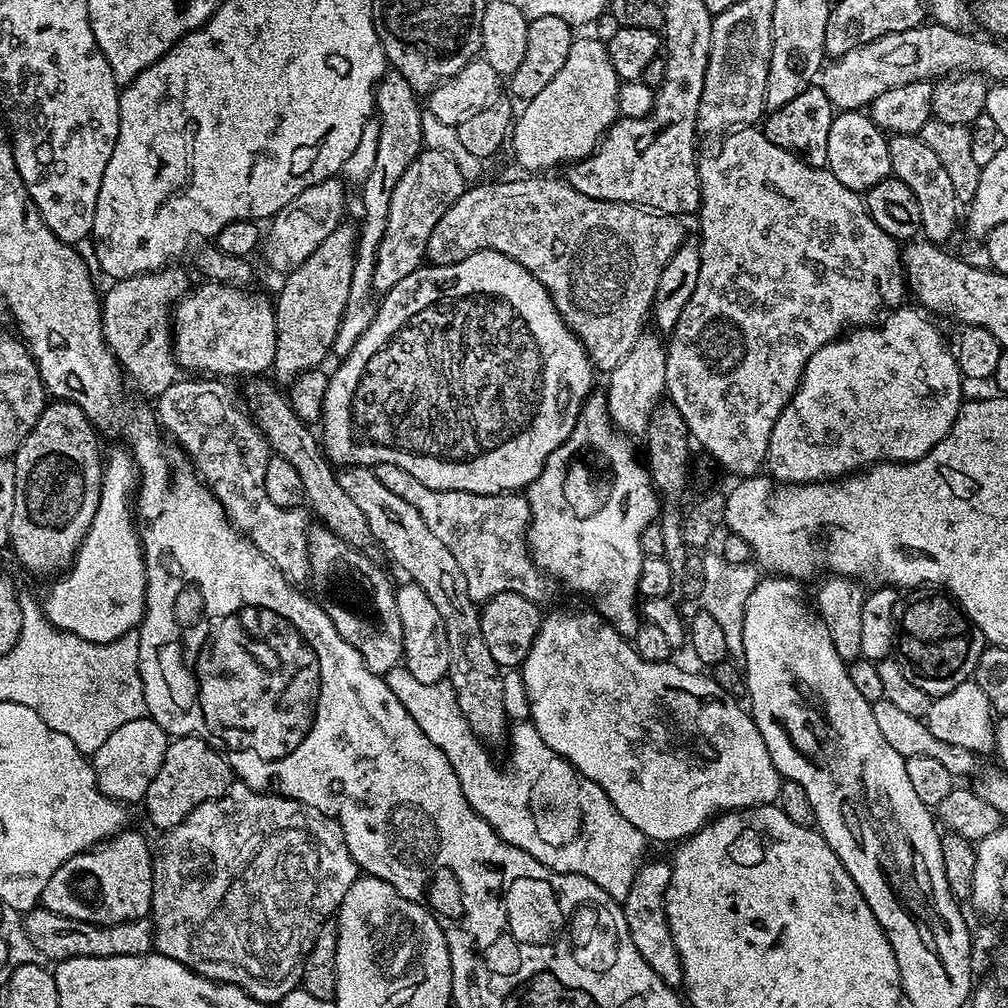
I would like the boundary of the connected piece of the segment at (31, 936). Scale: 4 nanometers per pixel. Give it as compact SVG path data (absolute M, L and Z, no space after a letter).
M37 906L23 917L28 940L45 956L45 961L59 962L70 958L118 958L119 956L146 956L153 951L156 930L151 919L127 920L117 924L95 924L76 921L69 916Z

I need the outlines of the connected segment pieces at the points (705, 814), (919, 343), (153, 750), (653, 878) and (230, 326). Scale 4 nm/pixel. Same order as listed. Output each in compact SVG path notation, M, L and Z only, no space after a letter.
M595 610L588 612L552 612L543 617L536 637L532 639L530 650L526 654L524 663L519 669L525 680L526 694L529 700L529 717L531 727L538 730L542 742L550 746L564 760L568 760L583 774L590 778L614 802L618 814L630 822L630 826L638 826L642 834L649 841L672 840L679 842L688 839L700 831L721 812L735 812L738 808L753 808L759 804L776 804L780 799L780 785L782 777L770 758L770 750L766 750L766 742L762 742L762 734L758 726L752 721L751 711L744 708L719 684L700 672L687 672L684 668L672 664L668 660L650 662L643 660L636 652L635 647L625 637L614 630Z
M900 306L889 311L892 313L884 321L882 321L883 319L879 321L880 328L876 328L877 326L856 326L845 331L829 344L819 348L810 358L810 362L806 362L800 385L790 398L790 402L782 410L782 414L778 414L778 418L770 430L766 472L773 481L780 484L814 484L821 480L835 480L855 474L872 467L873 464L920 460L926 454L930 454L930 450L934 450L934 446L938 446L938 442L942 442L942 438L946 438L950 426L954 426L954 422L958 418L961 403L966 396L963 386L960 385L962 373L957 364L958 360L953 349L951 347L948 349L943 334L927 320L929 317L923 311L917 310L915 307L912 307L913 309L904 307Z
M151 718L126 722L118 726L118 730L114 730L114 734L110 734L110 738L106 738L106 742L102 742L102 746L98 746L98 750L91 753L90 759L92 768L96 772L98 786L110 799L119 800L125 805L131 806L135 800L136 803L143 801L150 782L154 782L154 774L158 774L158 766L162 766L162 758L168 749L169 739L168 733L164 732L162 726L158 726L158 722L154 722Z
M660 860L641 863L636 869L636 877L630 886L630 894L622 902L626 926L630 930L630 938L634 938L634 946L638 946L638 954L650 962L650 970L662 978L674 989L679 989L684 982L684 971L678 950L674 946L674 938L670 934L666 897L668 883L672 881L672 865Z
M215 282L201 283L201 288L193 287L188 295L183 296L174 308L174 327L172 330L172 346L176 354L176 363L181 369L189 368L192 374L211 374L216 378L229 378L228 376L252 376L255 372L268 372L274 362L276 350L276 309L271 299L264 296L247 296L247 291L234 288L230 284L217 284Z

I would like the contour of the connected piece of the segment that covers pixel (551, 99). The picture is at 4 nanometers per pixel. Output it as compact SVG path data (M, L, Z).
M575 37L566 54L565 65L558 70L558 74L550 80L549 85L527 101L524 110L517 115L510 133L510 144L517 162L526 169L526 172L544 172L560 163L575 163L583 160L598 145L600 137L607 132L610 125L619 119L618 90L621 80L617 78L610 61L607 43L596 38Z

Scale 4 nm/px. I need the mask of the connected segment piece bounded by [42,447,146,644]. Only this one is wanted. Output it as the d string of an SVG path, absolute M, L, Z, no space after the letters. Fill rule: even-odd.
M123 447L107 453L103 461L104 476L100 482L100 501L90 530L76 552L76 557L63 574L57 575L48 593L44 596L42 611L44 617L63 632L72 632L78 638L95 644L105 644L122 638L122 634L139 629L144 618L146 600L146 566L144 565L144 547L140 545L140 534L137 521L134 519L133 493L138 488L138 469L132 460L131 452Z

